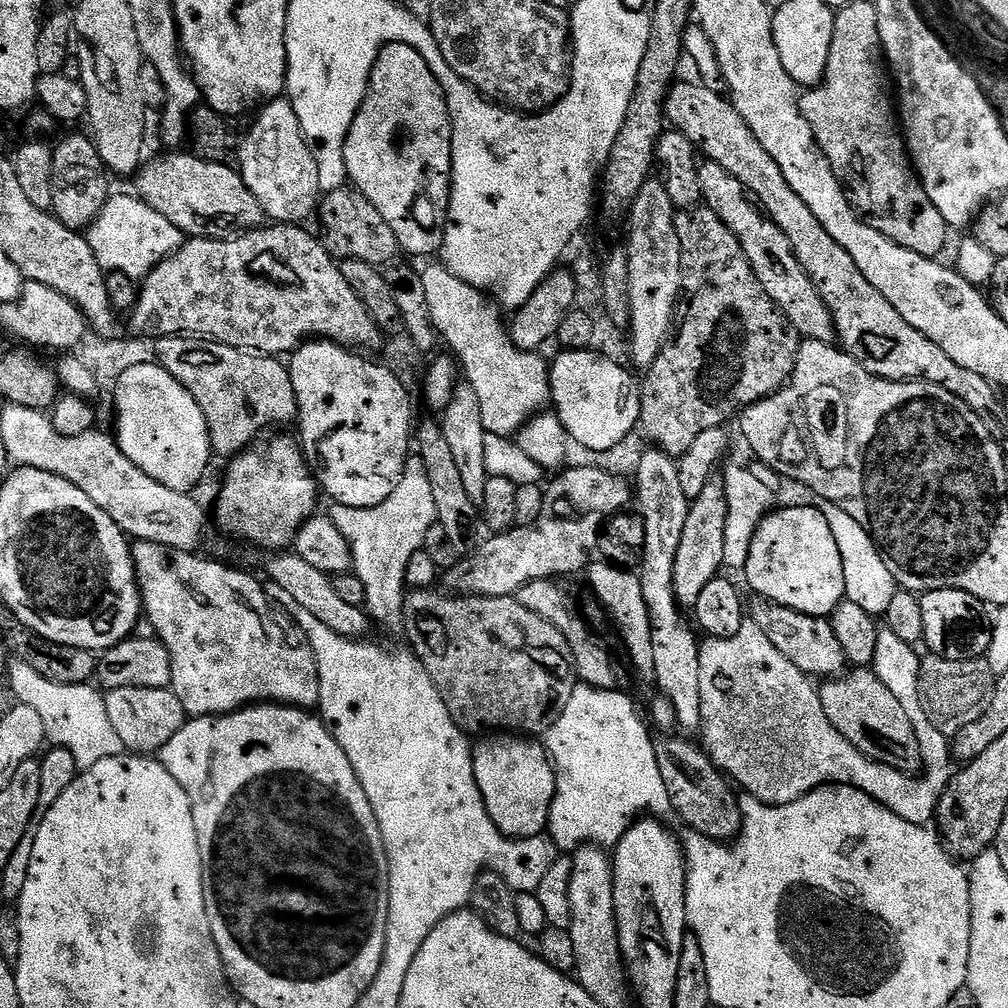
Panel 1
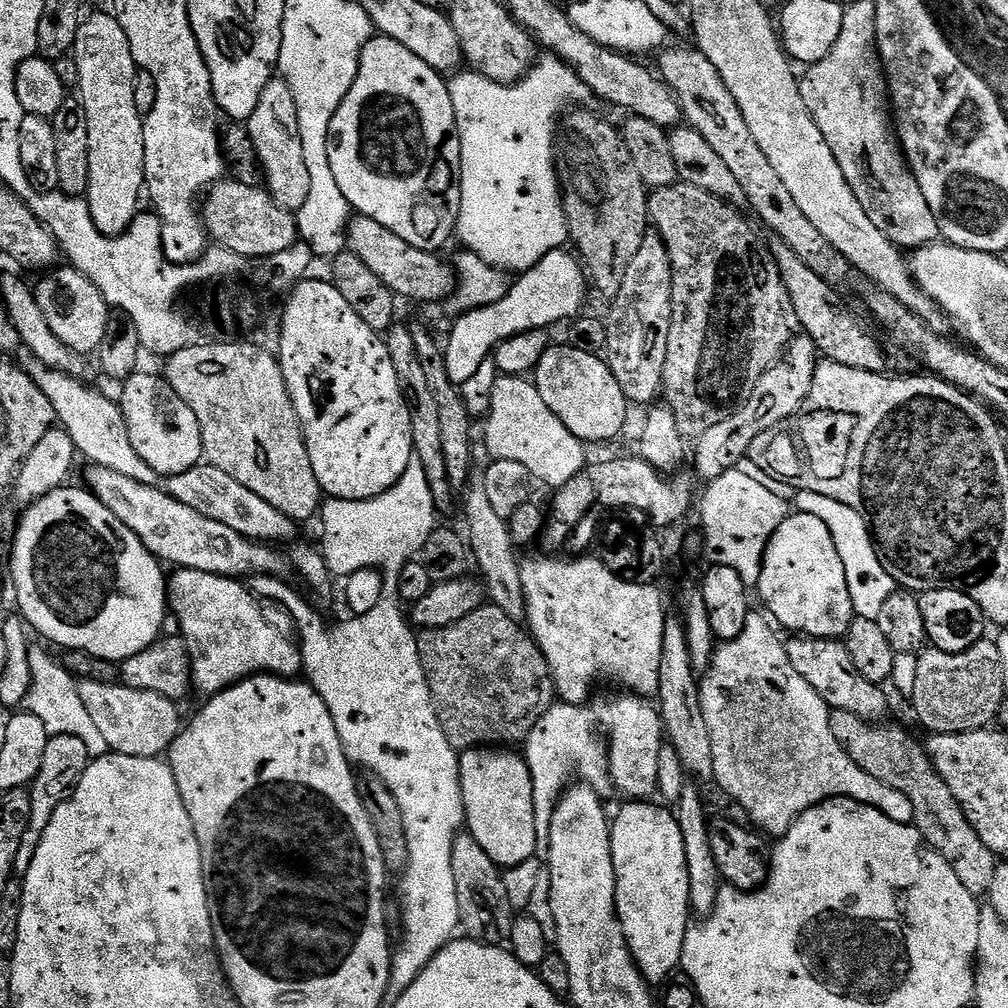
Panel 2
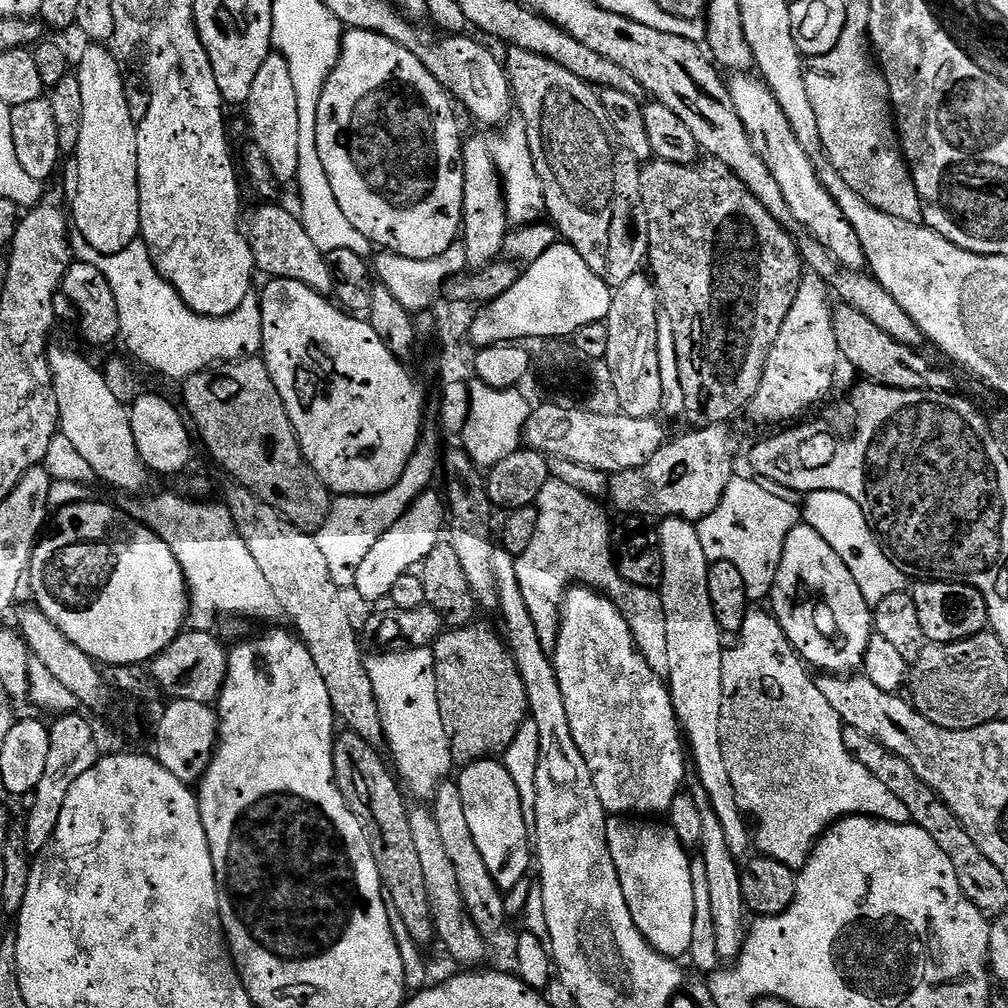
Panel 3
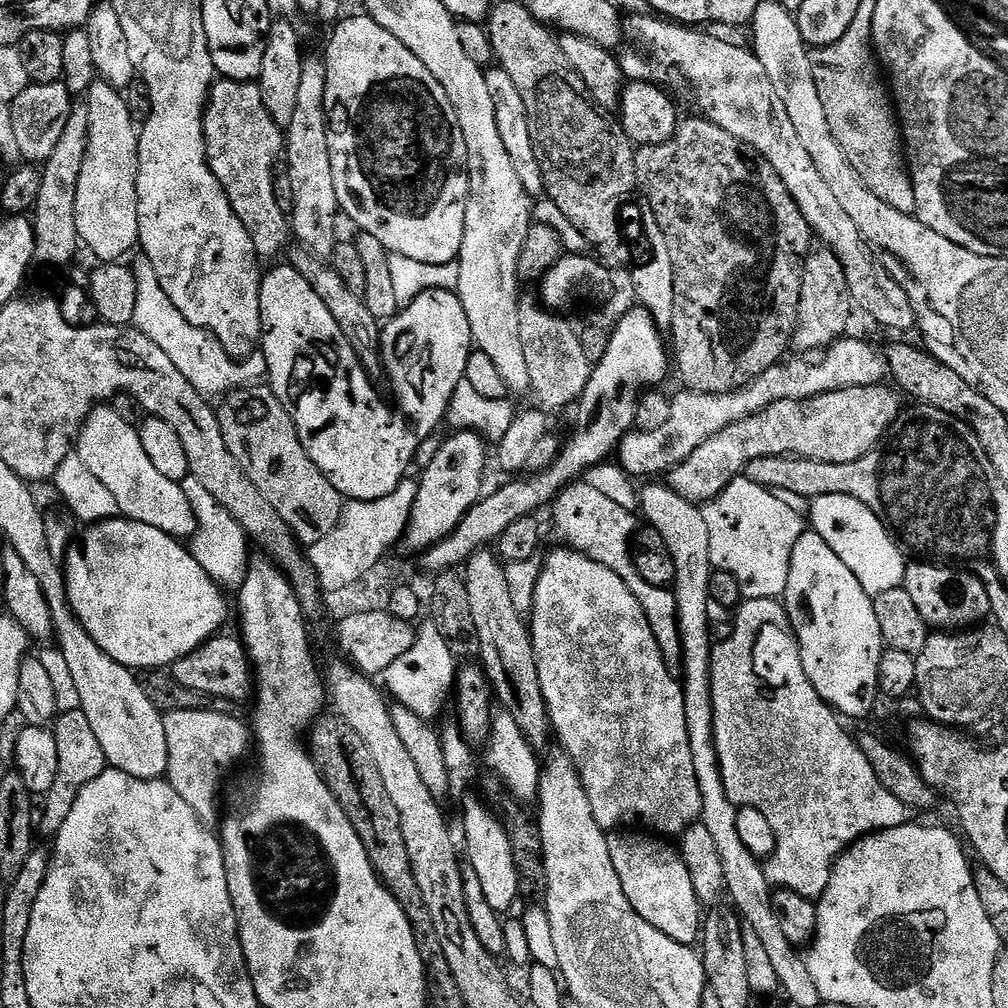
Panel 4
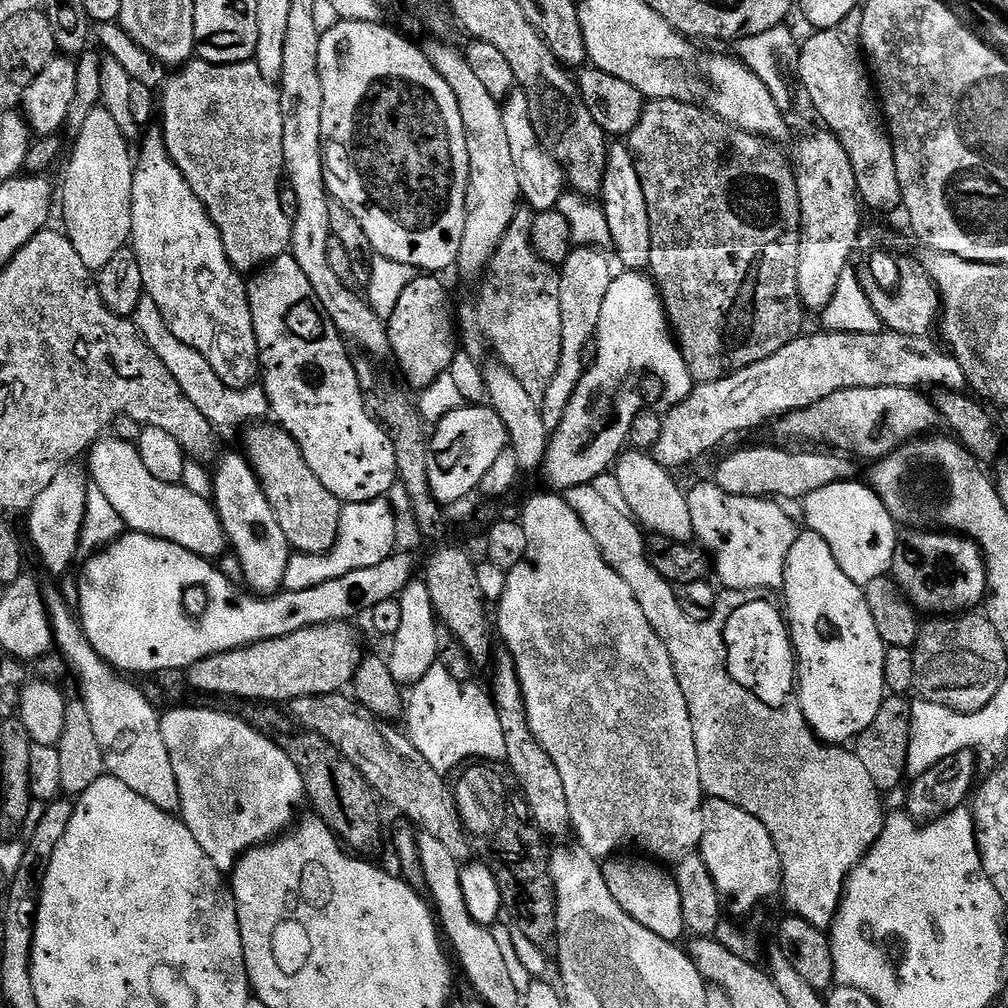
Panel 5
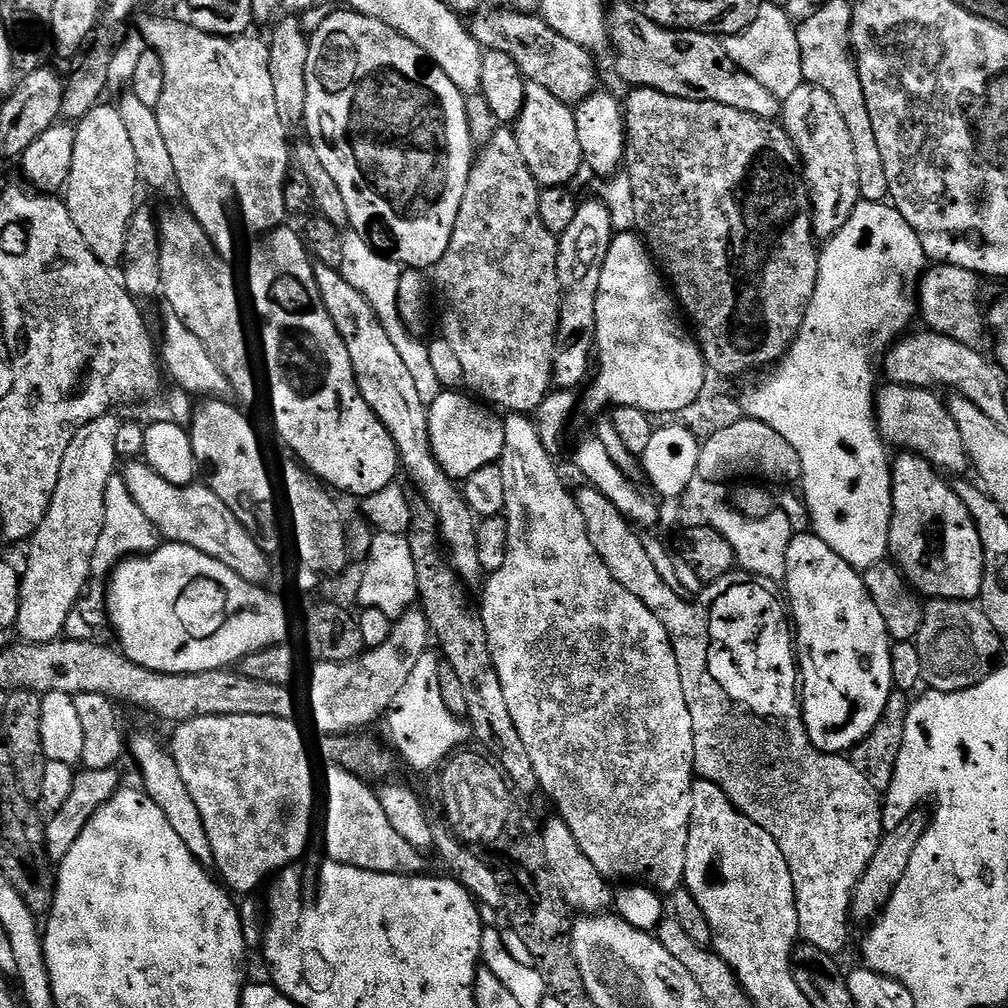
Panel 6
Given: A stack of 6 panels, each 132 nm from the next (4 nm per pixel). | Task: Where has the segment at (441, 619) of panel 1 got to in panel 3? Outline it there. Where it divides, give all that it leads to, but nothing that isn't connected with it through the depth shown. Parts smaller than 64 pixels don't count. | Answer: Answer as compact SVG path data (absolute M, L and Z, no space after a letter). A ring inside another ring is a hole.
M479 624L445 630L441 632L435 644L431 645L442 726L446 730L448 748L452 751L453 761L464 766L476 760L495 757L507 750L514 742L520 727L524 725L524 721L530 716L526 686L522 686L522 674L518 674L518 666L508 650L507 643L499 631L496 633L494 629Z

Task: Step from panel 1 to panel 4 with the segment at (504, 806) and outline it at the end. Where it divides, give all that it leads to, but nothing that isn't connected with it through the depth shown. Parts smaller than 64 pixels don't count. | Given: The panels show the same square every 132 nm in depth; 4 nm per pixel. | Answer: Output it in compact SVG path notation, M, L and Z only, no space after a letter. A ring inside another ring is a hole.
M468 797L463 806L464 838L466 840L467 865L475 872L486 902L498 914L504 914L514 902L519 899L520 883L517 880L517 871L513 864L513 851L510 850L509 836L504 830L499 817L491 809L474 797Z

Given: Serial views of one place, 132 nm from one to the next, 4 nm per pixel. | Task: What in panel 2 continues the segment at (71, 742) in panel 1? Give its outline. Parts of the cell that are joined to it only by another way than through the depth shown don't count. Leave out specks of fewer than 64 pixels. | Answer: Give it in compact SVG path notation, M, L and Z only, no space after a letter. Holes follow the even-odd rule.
M32 646L29 650L32 685L26 701L27 711L42 720L49 736L70 734L76 738L82 738L82 742L86 742L89 757L109 755L110 749L106 742L106 734L102 734L102 730L98 730L98 722L94 722L94 714L90 714L80 693L77 677L68 672L59 659L55 660L47 652L47 650L49 651L47 647L44 648Z

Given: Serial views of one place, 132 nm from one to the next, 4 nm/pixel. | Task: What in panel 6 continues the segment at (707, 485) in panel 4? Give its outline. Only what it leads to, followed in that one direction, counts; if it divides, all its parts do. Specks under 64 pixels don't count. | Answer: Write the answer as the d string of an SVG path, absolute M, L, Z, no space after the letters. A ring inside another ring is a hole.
M891 382L885 385L876 394L876 427L880 429L880 439L885 445L922 456L944 474L953 472L960 476L969 471L968 451L964 449L958 422L954 422L947 403L928 388L908 388L905 384Z

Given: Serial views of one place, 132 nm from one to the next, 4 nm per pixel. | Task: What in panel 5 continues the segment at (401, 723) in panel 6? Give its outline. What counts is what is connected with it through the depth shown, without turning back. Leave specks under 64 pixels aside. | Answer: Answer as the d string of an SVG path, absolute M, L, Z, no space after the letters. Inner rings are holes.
M437 662L430 666L430 670L422 677L417 684L411 685L406 696L406 720L408 716L408 728L406 735L409 742L434 766L434 770L451 774L463 760L465 762L500 762L507 761L506 754L506 734L502 734L502 722L498 718L496 703L492 700L487 691L484 692L476 685L476 682L465 682L450 675L450 670L446 670Z

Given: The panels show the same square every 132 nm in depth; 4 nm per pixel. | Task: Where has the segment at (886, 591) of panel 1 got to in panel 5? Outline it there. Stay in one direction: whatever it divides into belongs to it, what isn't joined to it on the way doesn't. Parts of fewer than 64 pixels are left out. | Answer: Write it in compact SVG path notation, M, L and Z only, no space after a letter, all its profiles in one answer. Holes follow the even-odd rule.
M856 478L840 480L805 496L802 507L808 519L807 527L817 532L826 546L830 546L838 566L842 566L842 574L846 574L850 582L867 586L879 576L889 575L898 539L898 525L871 486L859 484Z

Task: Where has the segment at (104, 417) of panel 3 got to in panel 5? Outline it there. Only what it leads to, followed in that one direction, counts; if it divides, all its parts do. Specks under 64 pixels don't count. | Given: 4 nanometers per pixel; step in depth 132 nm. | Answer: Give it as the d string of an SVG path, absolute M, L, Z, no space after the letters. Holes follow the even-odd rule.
M101 438L87 453L86 462L91 483L110 498L114 510L118 510L131 531L174 542L182 546L182 550L190 550L205 558L217 558L223 554L224 548L226 552L230 541L213 501L207 495L192 493L182 483L158 482L158 478L146 470L146 462L142 462L137 445L115 438Z

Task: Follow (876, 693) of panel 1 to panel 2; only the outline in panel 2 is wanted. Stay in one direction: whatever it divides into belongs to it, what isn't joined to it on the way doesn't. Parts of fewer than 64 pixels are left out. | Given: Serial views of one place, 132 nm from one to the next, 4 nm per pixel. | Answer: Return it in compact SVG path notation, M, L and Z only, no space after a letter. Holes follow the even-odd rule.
M832 712L830 730L834 730L834 738L866 770L866 774L878 778L878 782L886 782L890 790L898 790L898 794L906 794L910 798L910 806L914 806L912 824L922 834L929 848L941 856L958 874L962 886L970 890L977 898L987 897L990 886L994 883L994 870L998 863L995 852L991 852L978 838L978 830L966 818L958 798L942 782L938 770L932 765L927 747L920 744L904 728L889 722L869 722L849 712Z

